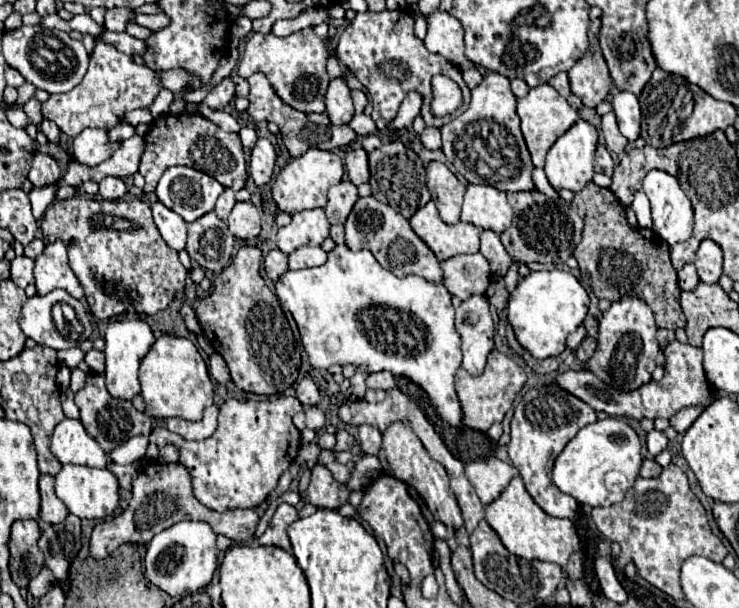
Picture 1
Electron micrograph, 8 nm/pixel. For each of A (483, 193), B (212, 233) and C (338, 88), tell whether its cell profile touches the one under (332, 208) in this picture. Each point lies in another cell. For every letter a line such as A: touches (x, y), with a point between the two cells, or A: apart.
A: apart
B: apart
C: apart

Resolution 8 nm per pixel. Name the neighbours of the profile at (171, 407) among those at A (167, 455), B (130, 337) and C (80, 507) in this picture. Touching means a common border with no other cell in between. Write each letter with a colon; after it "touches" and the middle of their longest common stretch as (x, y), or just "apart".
A: apart
B: touches (139, 366)
C: apart

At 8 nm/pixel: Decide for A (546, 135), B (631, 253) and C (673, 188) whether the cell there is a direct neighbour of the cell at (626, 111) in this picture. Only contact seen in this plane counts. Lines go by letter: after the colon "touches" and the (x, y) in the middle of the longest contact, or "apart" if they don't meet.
A: apart
B: apart
C: apart

